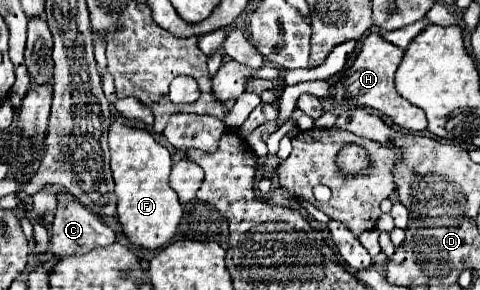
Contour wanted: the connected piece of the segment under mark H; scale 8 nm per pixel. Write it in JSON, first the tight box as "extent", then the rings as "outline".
{"extent":[331,33,427,133],"outline":[[[379,33],[367,35],[359,55],[353,61],[353,65],[349,69],[345,69],[343,77],[339,77],[339,81],[333,85],[331,99],[335,103],[349,103],[349,105],[355,105],[355,107],[377,109],[379,113],[391,117],[399,127],[403,127],[407,131],[413,131],[413,133],[425,131],[427,129],[425,113],[419,107],[413,107],[409,101],[405,101],[395,91],[395,85],[393,85],[393,75],[397,71],[397,65],[401,63],[403,53],[405,53],[403,49],[399,49],[393,43],[389,43]]]}

